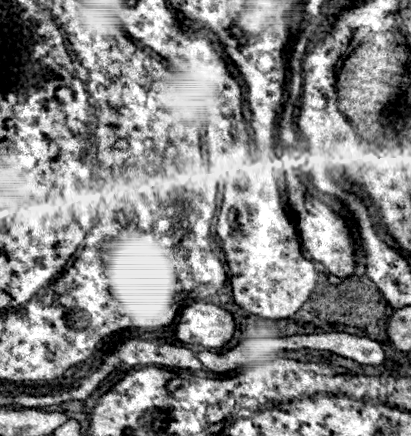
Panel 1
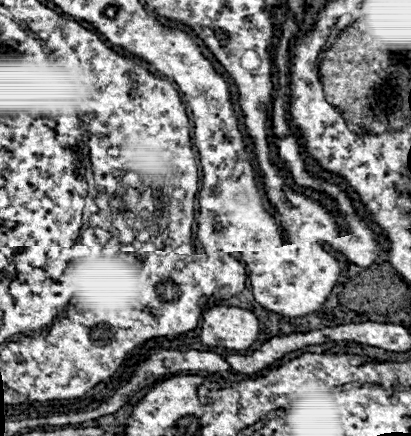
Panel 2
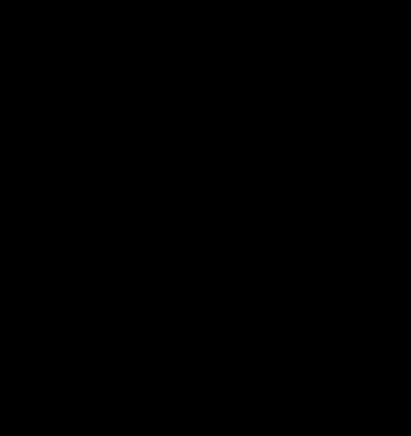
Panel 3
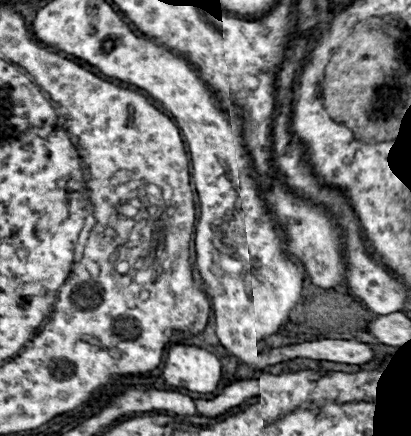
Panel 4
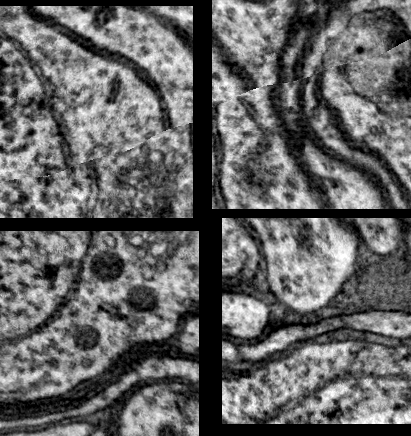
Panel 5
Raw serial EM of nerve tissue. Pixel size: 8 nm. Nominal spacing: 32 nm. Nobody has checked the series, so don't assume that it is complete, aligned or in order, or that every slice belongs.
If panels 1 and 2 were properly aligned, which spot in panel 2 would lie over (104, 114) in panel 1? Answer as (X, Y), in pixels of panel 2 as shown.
(93, 126)

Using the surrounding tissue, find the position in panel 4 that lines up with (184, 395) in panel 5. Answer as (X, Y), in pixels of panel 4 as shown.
(169, 427)

